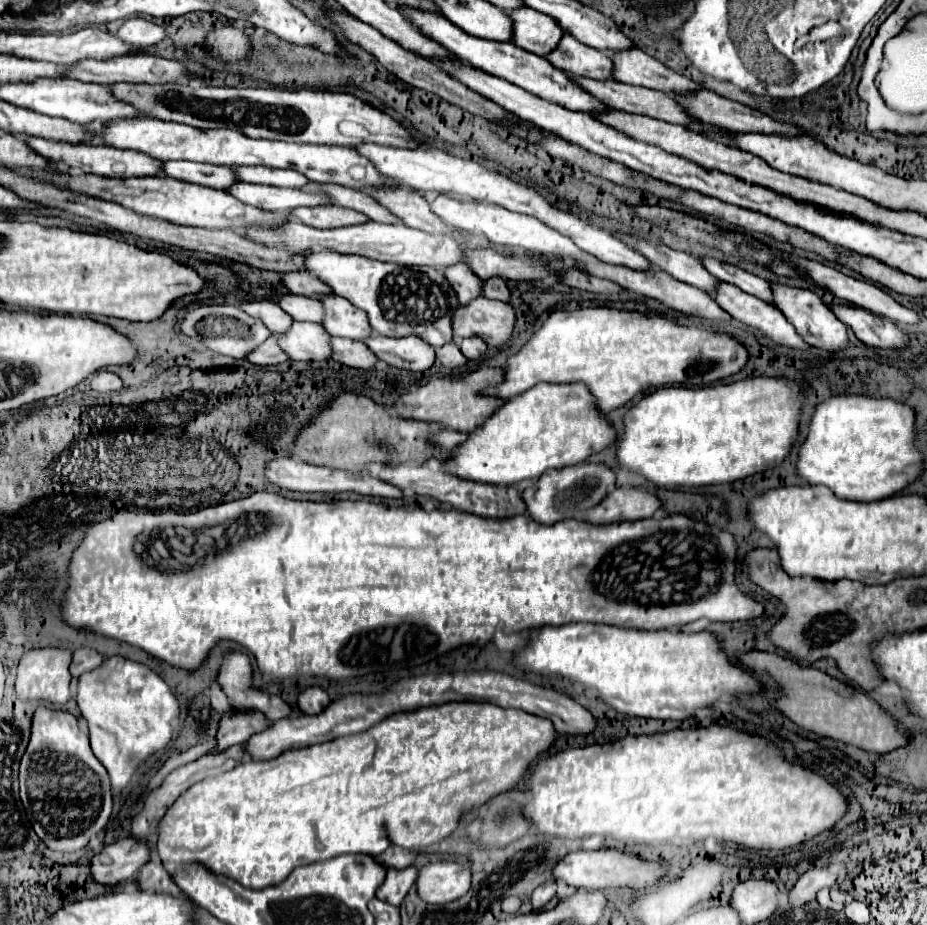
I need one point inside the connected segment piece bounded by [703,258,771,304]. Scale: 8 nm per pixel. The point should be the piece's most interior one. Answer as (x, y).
(748, 282)

